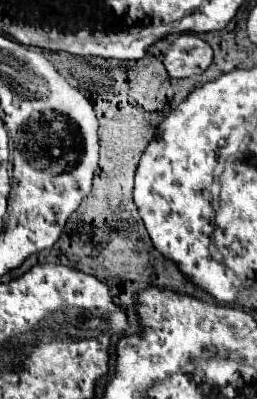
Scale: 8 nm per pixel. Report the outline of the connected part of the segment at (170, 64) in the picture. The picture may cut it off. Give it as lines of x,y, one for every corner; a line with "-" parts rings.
179,34
179,38
163,54
163,66
171,78
187,78
203,74
213,60
211,46
197,34

